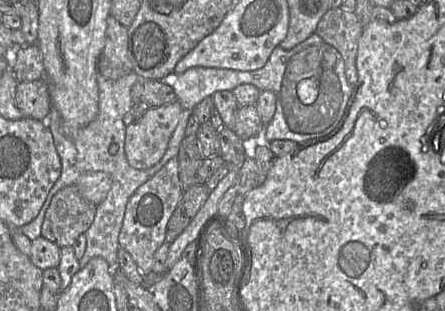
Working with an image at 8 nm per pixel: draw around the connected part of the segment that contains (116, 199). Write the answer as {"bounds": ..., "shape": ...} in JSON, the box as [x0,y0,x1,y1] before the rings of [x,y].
{"bounds":[18,71,193,270],"shape":[[[133,71],[116,80],[106,78],[98,73],[98,115],[84,128],[69,129],[68,134],[67,128],[65,128],[65,122],[63,122],[59,112],[53,107],[50,108],[50,112],[45,120],[53,134],[54,145],[61,162],[61,172],[59,178],[49,191],[36,218],[30,223],[18,228],[18,230],[30,241],[39,238],[41,236],[41,227],[45,213],[55,194],[64,187],[76,185],[78,179],[83,174],[105,172],[111,179],[111,187],[106,198],[97,205],[94,220],[88,230],[84,233],[86,237],[86,249],[83,257],[79,260],[80,269],[84,268],[87,263],[95,257],[103,258],[112,270],[116,267],[118,268],[118,236],[122,227],[126,205],[138,187],[154,176],[171,158],[177,157],[180,143],[185,137],[185,129],[188,119],[193,113],[192,110],[183,109],[178,125],[169,140],[166,152],[157,164],[146,170],[132,168],[128,164],[124,152],[126,126],[123,118],[133,105],[131,91],[132,87],[139,80],[139,76]]]}

